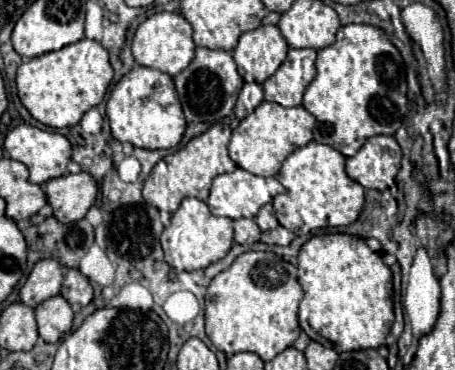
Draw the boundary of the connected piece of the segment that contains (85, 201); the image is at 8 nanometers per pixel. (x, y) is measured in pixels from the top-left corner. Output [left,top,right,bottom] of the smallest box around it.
[46,172,98,222]

